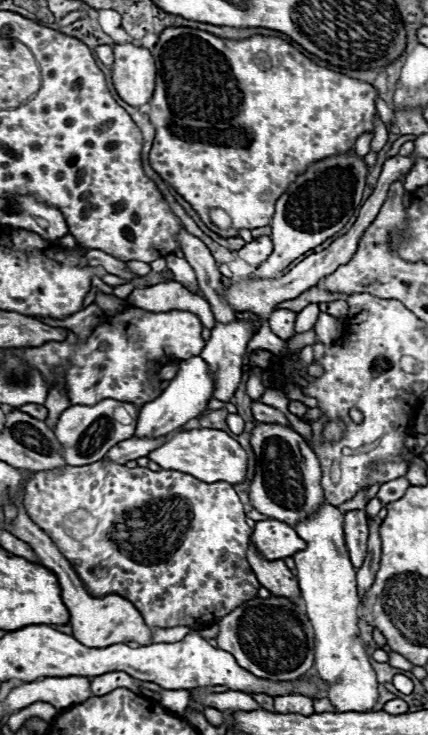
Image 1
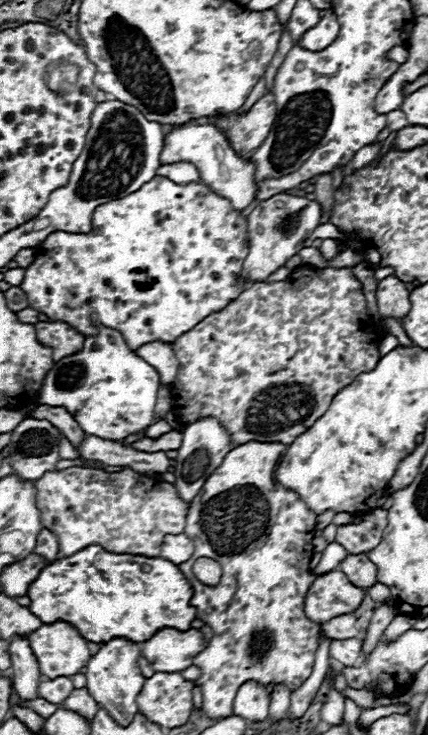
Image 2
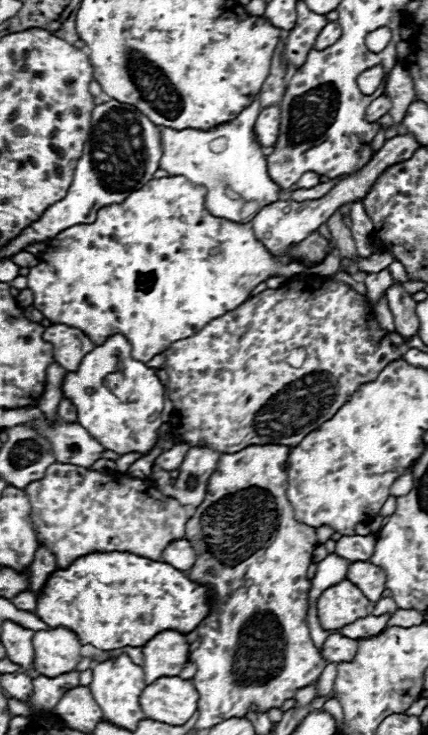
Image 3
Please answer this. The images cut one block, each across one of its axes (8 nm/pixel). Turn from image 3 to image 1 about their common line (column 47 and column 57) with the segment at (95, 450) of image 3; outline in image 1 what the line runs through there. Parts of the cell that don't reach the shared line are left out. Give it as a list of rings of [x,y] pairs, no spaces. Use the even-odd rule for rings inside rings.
[[[110,398],[106,400],[100,400],[98,404],[94,406],[82,406],[82,404],[76,404],[76,406],[70,406],[66,408],[60,418],[58,418],[58,424],[54,428],[56,432],[56,438],[60,440],[62,448],[64,448],[64,458],[68,460],[70,466],[86,466],[86,464],[94,464],[98,460],[102,460],[106,456],[106,452],[116,446],[120,440],[128,440],[134,436],[134,430],[136,430],[136,422],[124,426],[120,422],[112,422],[112,410],[116,406],[124,406],[132,418],[136,418],[138,414],[138,408],[136,406],[130,406],[130,404],[124,404],[124,402],[114,402]]]

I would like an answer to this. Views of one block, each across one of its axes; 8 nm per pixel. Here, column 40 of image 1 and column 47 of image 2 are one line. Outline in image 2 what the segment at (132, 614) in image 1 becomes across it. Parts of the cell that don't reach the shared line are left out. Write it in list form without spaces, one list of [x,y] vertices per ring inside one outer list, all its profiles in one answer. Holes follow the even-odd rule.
[[[46,528],[40,530],[40,536],[38,536],[38,542],[36,542],[34,554],[44,556],[48,564],[52,564],[52,562],[56,560],[56,554],[58,554],[58,542],[56,542],[56,536],[54,536],[52,532],[48,532]]]

